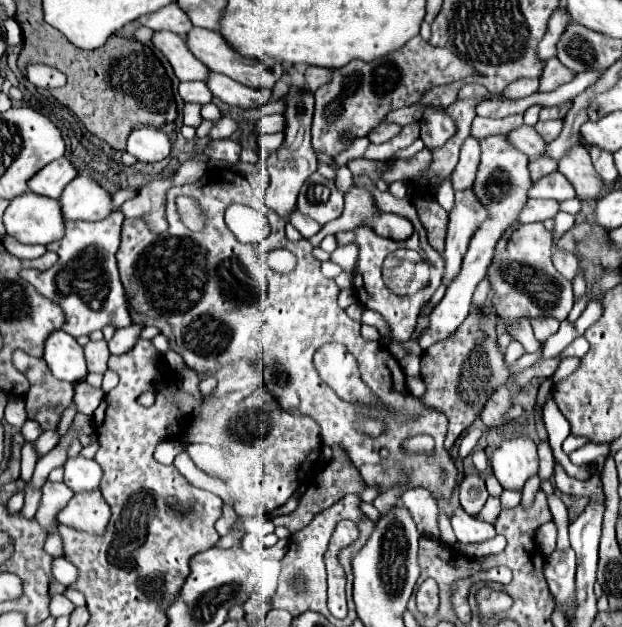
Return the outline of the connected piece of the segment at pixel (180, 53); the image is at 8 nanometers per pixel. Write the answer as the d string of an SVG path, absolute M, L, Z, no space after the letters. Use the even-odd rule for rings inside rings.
M165 30L155 32L153 44L167 56L167 60L171 62L171 66L181 82L183 80L207 80L211 70L191 54L191 50L187 48L187 40L183 36L165 32Z

